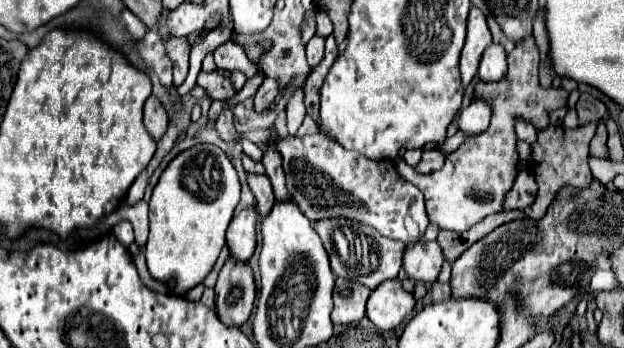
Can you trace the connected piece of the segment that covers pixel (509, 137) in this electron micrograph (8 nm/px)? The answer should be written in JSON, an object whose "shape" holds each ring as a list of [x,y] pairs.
{"shape":[[[526,38],[518,44],[508,56],[508,74],[496,84],[480,82],[476,86],[474,98],[484,96],[492,102],[492,122],[484,134],[468,138],[458,150],[446,156],[446,162],[440,170],[430,174],[418,174],[402,158],[396,158],[396,168],[404,180],[420,188],[426,198],[426,212],[432,224],[452,232],[464,232],[470,226],[478,224],[490,214],[502,210],[504,194],[512,188],[516,178],[516,134],[514,118],[524,116],[538,130],[546,128],[550,122],[550,112],[568,106],[568,92],[564,88],[542,88],[538,80],[538,48],[534,38]]]}

